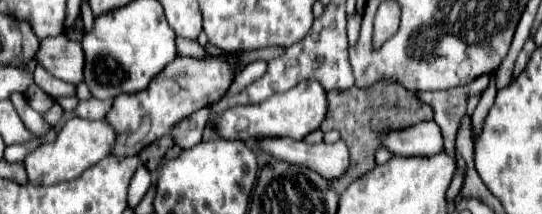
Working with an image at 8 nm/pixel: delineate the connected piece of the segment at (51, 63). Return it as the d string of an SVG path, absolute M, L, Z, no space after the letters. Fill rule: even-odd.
M64 34L42 40L36 58L38 58L38 64L46 66L52 72L52 76L70 84L84 82L82 44L68 40Z

